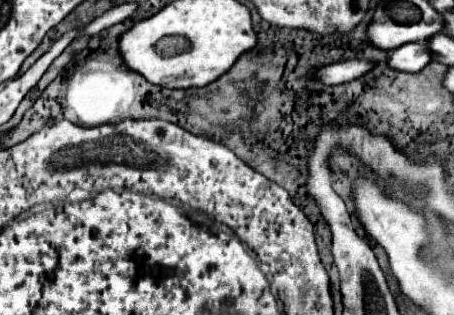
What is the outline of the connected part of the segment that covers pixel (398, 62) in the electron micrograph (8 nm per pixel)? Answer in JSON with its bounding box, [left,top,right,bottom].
[386,43,430,71]

